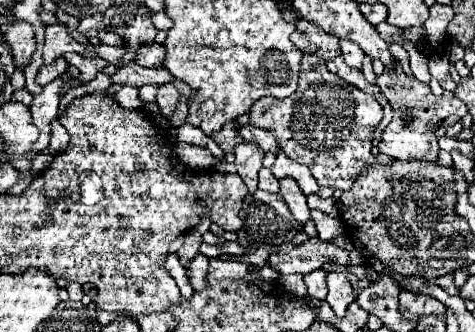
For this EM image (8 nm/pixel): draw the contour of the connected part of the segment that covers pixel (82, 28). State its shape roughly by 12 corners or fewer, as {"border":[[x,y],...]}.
{"border":[[102,14],[83,18],[78,31],[103,30]]}

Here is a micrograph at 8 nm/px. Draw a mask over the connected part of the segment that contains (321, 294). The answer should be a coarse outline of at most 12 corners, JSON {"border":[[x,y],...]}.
{"border":[[313,270],[305,276],[311,298],[325,300],[325,272]]}

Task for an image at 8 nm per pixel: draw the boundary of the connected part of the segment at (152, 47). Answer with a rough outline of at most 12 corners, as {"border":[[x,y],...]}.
{"border":[[143,44],[135,62],[145,68],[163,64],[163,45]]}

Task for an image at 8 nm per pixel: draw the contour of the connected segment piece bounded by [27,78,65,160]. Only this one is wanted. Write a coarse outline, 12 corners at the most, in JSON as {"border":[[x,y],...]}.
{"border":[[63,78],[33,96],[29,110],[39,140],[29,160],[49,146],[51,122],[59,116]]}

